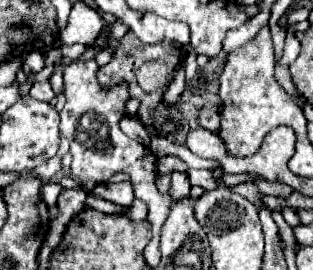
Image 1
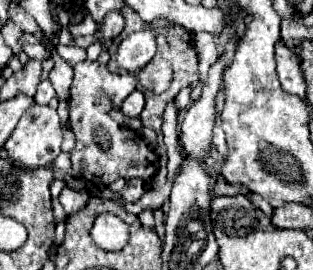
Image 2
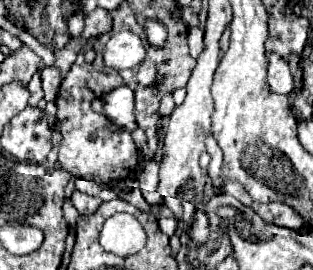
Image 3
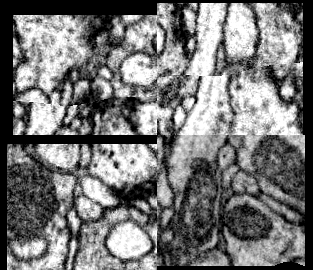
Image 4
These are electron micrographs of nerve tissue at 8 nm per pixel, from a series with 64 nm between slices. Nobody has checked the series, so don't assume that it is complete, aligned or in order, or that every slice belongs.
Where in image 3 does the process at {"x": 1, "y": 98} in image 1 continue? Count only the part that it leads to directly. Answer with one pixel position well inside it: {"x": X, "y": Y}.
{"x": 19, "y": 67}

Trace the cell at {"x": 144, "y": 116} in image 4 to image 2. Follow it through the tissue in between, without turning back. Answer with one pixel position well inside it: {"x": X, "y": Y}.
{"x": 135, "y": 103}

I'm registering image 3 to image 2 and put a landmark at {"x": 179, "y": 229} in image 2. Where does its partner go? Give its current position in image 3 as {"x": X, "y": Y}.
{"x": 191, "y": 231}

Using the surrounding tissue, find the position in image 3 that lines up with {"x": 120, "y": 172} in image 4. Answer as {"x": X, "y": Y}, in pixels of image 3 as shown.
{"x": 92, "y": 162}

